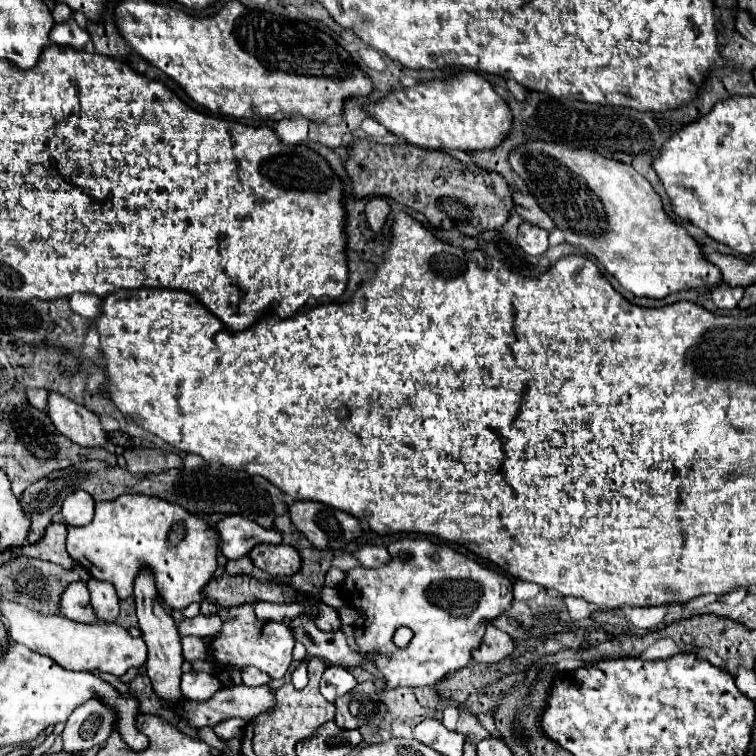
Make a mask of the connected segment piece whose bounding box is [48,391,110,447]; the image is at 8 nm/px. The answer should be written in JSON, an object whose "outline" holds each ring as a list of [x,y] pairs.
{"outline":[[[50,391],[48,415],[56,429],[80,447],[104,447],[110,439],[96,413]]]}

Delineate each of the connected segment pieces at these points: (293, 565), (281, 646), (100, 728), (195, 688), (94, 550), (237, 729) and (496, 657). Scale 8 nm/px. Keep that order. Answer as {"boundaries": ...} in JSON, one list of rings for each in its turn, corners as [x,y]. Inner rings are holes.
{"boundaries":[[[[256,545],[250,551],[254,567],[270,573],[274,579],[290,579],[302,569],[302,557],[292,545]]],[[[252,605],[222,609],[218,615],[222,615],[224,619],[224,629],[212,641],[212,655],[218,663],[234,665],[238,669],[244,669],[246,665],[254,665],[260,671],[268,673],[272,679],[280,679],[288,671],[292,663],[292,649],[294,649],[294,639],[288,627],[270,621],[268,623],[258,621],[252,611]]],[[[90,699],[86,705],[76,707],[62,731],[64,751],[90,749],[94,743],[104,745],[114,731],[116,719],[116,715],[108,709],[110,707],[100,699]]],[[[188,671],[182,675],[182,693],[186,695],[186,699],[202,703],[214,697],[216,691],[220,691],[224,687],[224,683],[210,675],[210,673],[198,673],[198,671]]],[[[120,495],[114,501],[98,501],[92,523],[84,527],[68,527],[66,539],[70,557],[82,567],[86,567],[86,561],[94,565],[100,571],[100,575],[94,577],[112,583],[120,599],[132,597],[134,579],[142,569],[150,569],[158,595],[170,609],[184,609],[190,603],[204,601],[202,587],[210,583],[218,569],[218,545],[220,537],[216,529],[202,517],[190,515],[178,503],[144,495]],[[176,521],[186,523],[186,537],[178,545],[170,547],[166,537]]],[[[228,719],[228,721],[218,723],[214,727],[214,733],[222,741],[230,741],[230,739],[238,739],[242,735],[242,727],[244,727],[244,721],[240,721],[240,719]]],[[[488,625],[482,647],[478,651],[474,651],[472,657],[478,663],[498,663],[498,661],[506,659],[508,655],[512,655],[514,651],[516,651],[514,641],[504,631],[496,629],[494,625]]]]}

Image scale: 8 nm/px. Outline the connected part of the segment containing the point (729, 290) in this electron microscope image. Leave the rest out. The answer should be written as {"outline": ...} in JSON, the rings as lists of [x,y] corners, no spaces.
{"outline":[[[716,287],[714,291],[710,291],[710,297],[718,309],[734,309],[742,295],[744,289],[740,287]]]}

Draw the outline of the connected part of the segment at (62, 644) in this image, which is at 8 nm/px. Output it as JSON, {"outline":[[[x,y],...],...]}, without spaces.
{"outline":[[[18,603],[2,605],[2,619],[8,627],[10,637],[16,643],[30,647],[36,653],[42,653],[68,671],[104,671],[116,677],[122,677],[128,669],[140,667],[146,661],[146,643],[142,637],[132,637],[118,623],[76,623],[60,615],[38,615],[28,607]]]}

